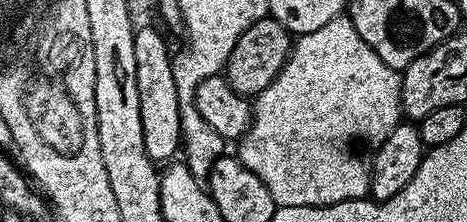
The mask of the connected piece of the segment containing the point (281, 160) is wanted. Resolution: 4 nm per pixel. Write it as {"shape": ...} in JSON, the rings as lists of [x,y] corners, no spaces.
{"shape":[[[342,16],[335,20],[327,20],[327,24],[323,24],[323,28],[310,34],[302,34],[294,41],[289,59],[283,64],[279,76],[275,76],[275,80],[271,80],[271,84],[267,84],[267,88],[263,88],[263,92],[256,95],[251,109],[253,119],[249,121],[249,131],[240,138],[238,146],[241,147],[235,151],[235,154],[247,169],[255,172],[255,176],[259,176],[259,180],[263,180],[267,192],[271,192],[271,196],[277,201],[278,206],[339,204],[347,200],[363,198],[369,194],[369,167],[373,161],[373,153],[381,147],[383,140],[387,140],[387,136],[391,136],[391,132],[403,118],[401,113],[401,74],[388,67],[375,54],[368,46],[367,41],[359,36],[350,17]]]}

